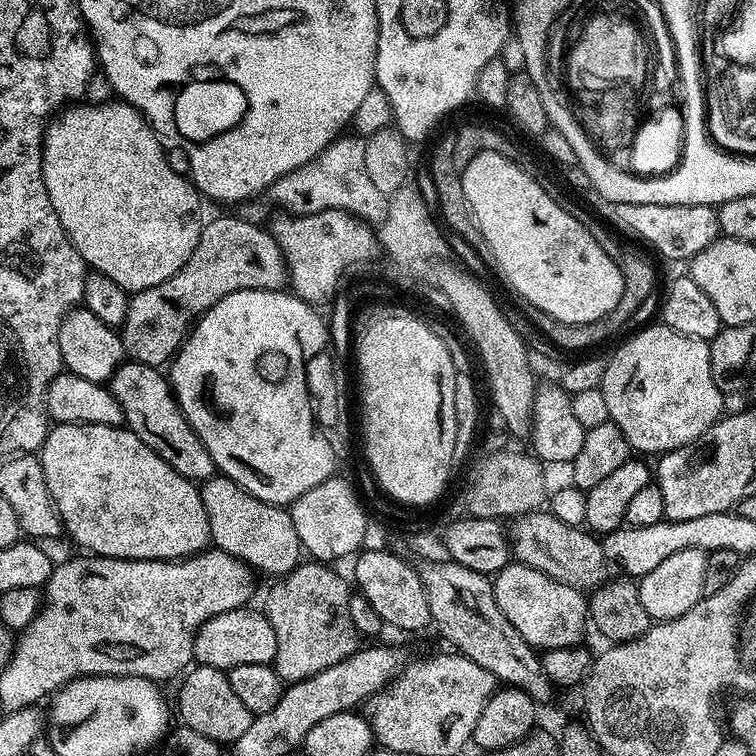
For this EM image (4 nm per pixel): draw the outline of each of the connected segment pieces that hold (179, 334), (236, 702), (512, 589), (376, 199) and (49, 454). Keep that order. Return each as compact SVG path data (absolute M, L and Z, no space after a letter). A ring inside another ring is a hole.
M235 214L220 216L217 220L209 219L198 238L198 246L194 246L194 254L190 254L186 266L178 270L178 274L166 278L166 282L158 282L158 286L150 286L146 290L129 295L126 316L119 329L127 359L151 368L163 369L180 351L180 345L185 343L193 321L210 311L218 302L222 302L226 294L251 288L280 290L285 287L285 284L284 258L267 227L242 222L241 218Z
M205 664L192 666L183 673L180 682L176 704L180 707L180 716L184 719L183 727L187 731L197 732L221 746L232 746L238 738L242 738L242 734L246 734L246 730L250 730L253 714L246 710L238 694L234 694L234 686L230 686L227 671Z
M509 562L501 572L495 573L494 587L502 614L510 618L510 626L533 648L575 648L583 641L580 639L584 636L584 627L587 629L590 621L588 601L581 589L563 585L542 570L519 562Z
M357 134L337 137L310 162L276 179L266 189L266 196L286 206L285 209L295 215L320 213L324 209L342 209L373 226L379 226L388 216L388 197L373 185L366 173L366 141L365 137Z
M56 424L44 439L39 453L42 462L42 470L46 474L46 486L54 498L54 506L58 510L60 520L64 524L64 532L72 535L76 544L81 544L83 551L98 556L109 556L119 560L182 560L185 556L194 556L209 547L212 535L210 534L210 522L206 518L206 506L202 506L200 488L191 480L187 480L178 470L174 470L142 438L138 438L127 426L115 428L114 426L102 426L101 424Z

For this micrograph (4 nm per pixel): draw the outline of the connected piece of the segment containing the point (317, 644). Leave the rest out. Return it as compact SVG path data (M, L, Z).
M301 562L293 572L277 579L268 592L266 615L274 626L276 643L274 667L285 682L310 678L358 650L358 633L350 622L350 584L348 588L332 568L324 562Z

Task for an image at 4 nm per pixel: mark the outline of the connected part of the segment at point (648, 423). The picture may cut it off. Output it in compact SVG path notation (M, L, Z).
M662 322L634 333L625 344L617 346L616 353L607 357L599 387L602 398L606 398L609 421L616 424L618 430L622 430L626 442L637 453L663 454L693 444L711 424L721 419L725 411L725 393L714 386L714 374L710 374L709 341L678 334L678 330Z

